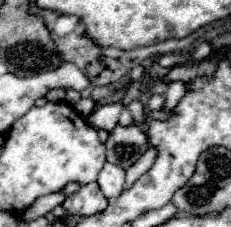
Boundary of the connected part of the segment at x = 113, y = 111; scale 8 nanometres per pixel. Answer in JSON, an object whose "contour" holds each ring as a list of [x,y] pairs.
{"contour":[[[103,104],[99,106],[89,118],[87,122],[93,126],[93,128],[101,128],[105,132],[113,132],[115,126],[117,126],[117,120],[119,120],[119,112],[123,110],[125,106],[121,104]]]}

